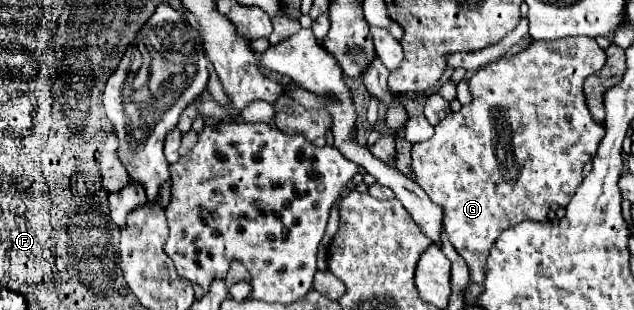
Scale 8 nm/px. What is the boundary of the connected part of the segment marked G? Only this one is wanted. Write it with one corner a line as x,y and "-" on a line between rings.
577,36
577,38
561,38
561,40
553,40
553,42
533,42
531,46
523,48
515,56
505,56
505,58
499,58
497,62
493,62
493,64
487,64
487,66
479,68
473,74
473,78
469,80
471,94
473,94
471,104
465,104
459,112
447,114
445,120
441,120
435,126
435,134
429,140
413,144
413,148
411,148
411,174
413,174
413,180
425,190
425,194
435,204
443,206
443,214
445,214
443,216
443,226
445,226
445,232
449,236
449,242
457,250
457,254
467,262
473,282
483,284
485,270
487,270
485,266
487,266
489,250
491,250
491,246
495,244
495,240
499,238
499,234
503,230
507,230
507,228
511,228
511,226
515,226
519,222
525,222
525,220
545,222
553,204
567,206
569,200
573,198
573,192
577,190
577,186
583,180
583,166
589,160
593,160
593,156
597,152
597,146
601,144
601,140
605,136
605,126
597,124
591,118
591,112
589,112
589,108
585,104
585,96
583,96
583,82
585,82
585,78
595,74
595,72
599,72
603,66
605,66
605,52
597,46
597,42
593,38

